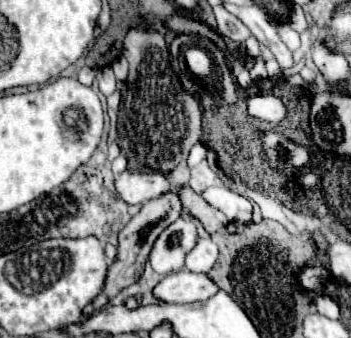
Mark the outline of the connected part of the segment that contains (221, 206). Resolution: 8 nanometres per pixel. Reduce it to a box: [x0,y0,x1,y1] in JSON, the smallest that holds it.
[202,187,252,225]

